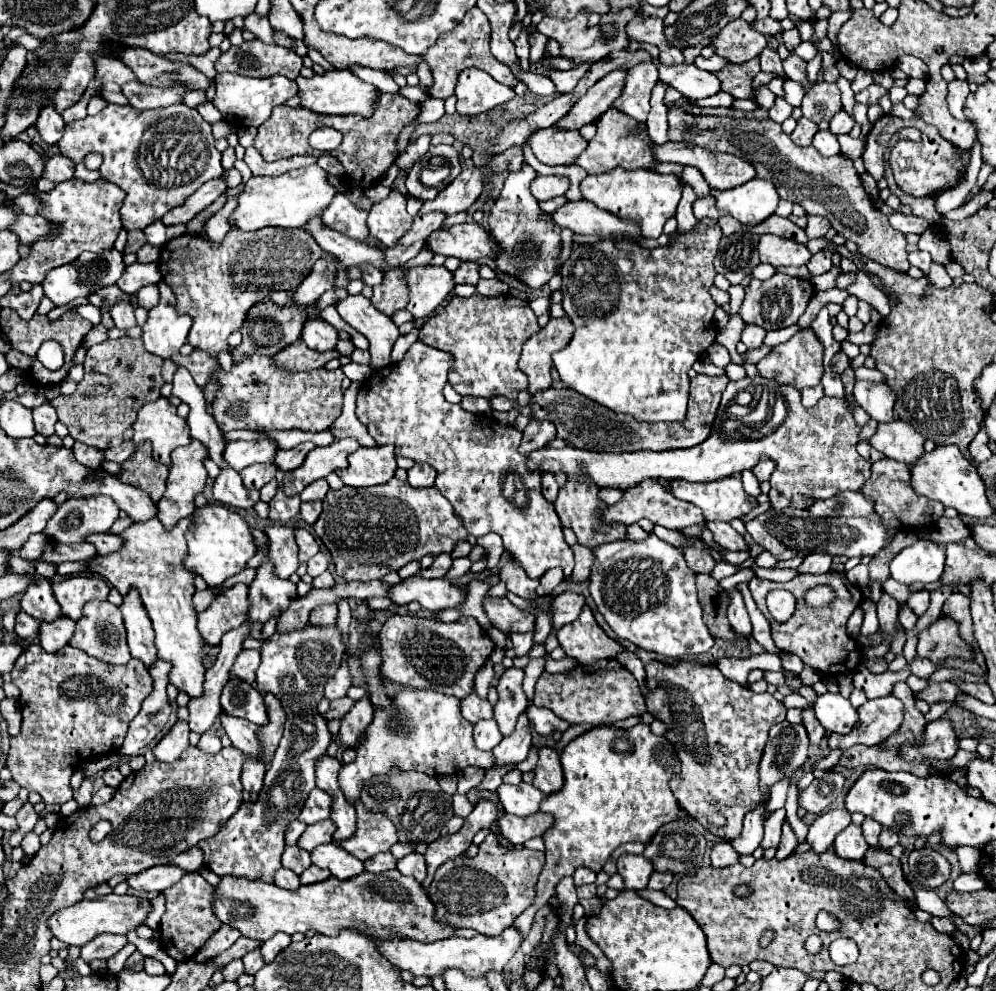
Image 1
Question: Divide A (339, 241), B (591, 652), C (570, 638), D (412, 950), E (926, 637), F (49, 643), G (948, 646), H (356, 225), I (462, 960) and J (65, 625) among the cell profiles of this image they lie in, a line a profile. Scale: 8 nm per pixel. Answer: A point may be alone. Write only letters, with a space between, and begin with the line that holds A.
A
B C
D I
E G
F J
H

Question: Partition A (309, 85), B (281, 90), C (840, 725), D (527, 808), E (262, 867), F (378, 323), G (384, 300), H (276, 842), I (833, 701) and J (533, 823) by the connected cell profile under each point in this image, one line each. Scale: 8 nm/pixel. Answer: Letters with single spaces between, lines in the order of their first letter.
A
B
C I
D
E H
F
G
J

